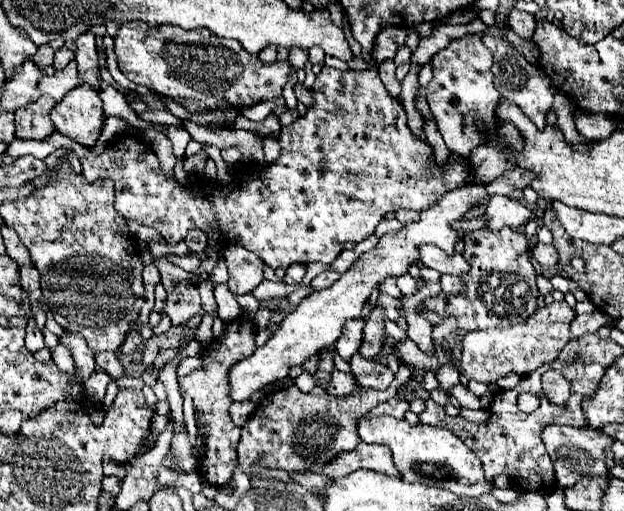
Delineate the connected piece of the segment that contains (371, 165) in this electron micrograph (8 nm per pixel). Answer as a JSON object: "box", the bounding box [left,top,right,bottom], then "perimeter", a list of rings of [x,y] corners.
{"box":[49,67,471,269],"perimeter":[[[323,67],[313,85],[313,105],[307,109],[307,115],[299,117],[291,125],[281,129],[279,143],[283,147],[277,163],[251,169],[247,173],[237,173],[233,187],[225,197],[225,189],[217,181],[199,179],[197,187],[189,191],[177,183],[177,179],[167,179],[159,169],[159,159],[147,145],[139,145],[139,137],[123,137],[107,145],[101,155],[93,155],[91,149],[83,147],[71,138],[55,131],[49,137],[49,143],[55,147],[75,151],[83,165],[83,177],[87,181],[111,179],[115,183],[115,209],[125,217],[149,225],[161,233],[167,243],[179,243],[185,239],[189,229],[213,229],[223,233],[227,239],[243,241],[249,251],[263,259],[273,269],[287,269],[293,263],[311,263],[321,261],[331,265],[341,253],[345,241],[363,241],[375,233],[375,227],[389,211],[399,209],[425,209],[425,197],[437,199],[439,193],[455,189],[471,181],[471,171],[463,157],[449,155],[447,163],[425,171],[425,163],[431,157],[431,145],[415,139],[407,127],[407,115],[403,105],[393,99],[383,87],[379,73],[369,71],[339,71],[333,67]]]}

